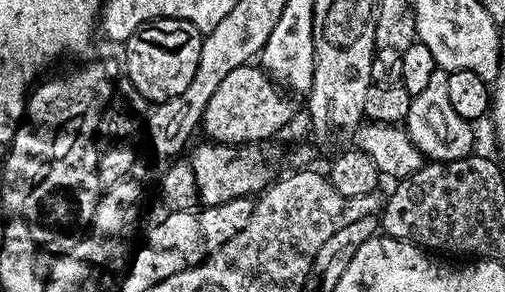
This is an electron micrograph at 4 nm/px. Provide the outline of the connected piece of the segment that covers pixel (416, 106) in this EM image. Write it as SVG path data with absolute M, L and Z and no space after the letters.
M436 68L430 82L422 94L412 97L410 114L406 121L406 131L421 156L432 162L445 164L473 155L476 136L472 133L473 125L467 120L458 118L454 105L450 103L450 82L448 73Z

